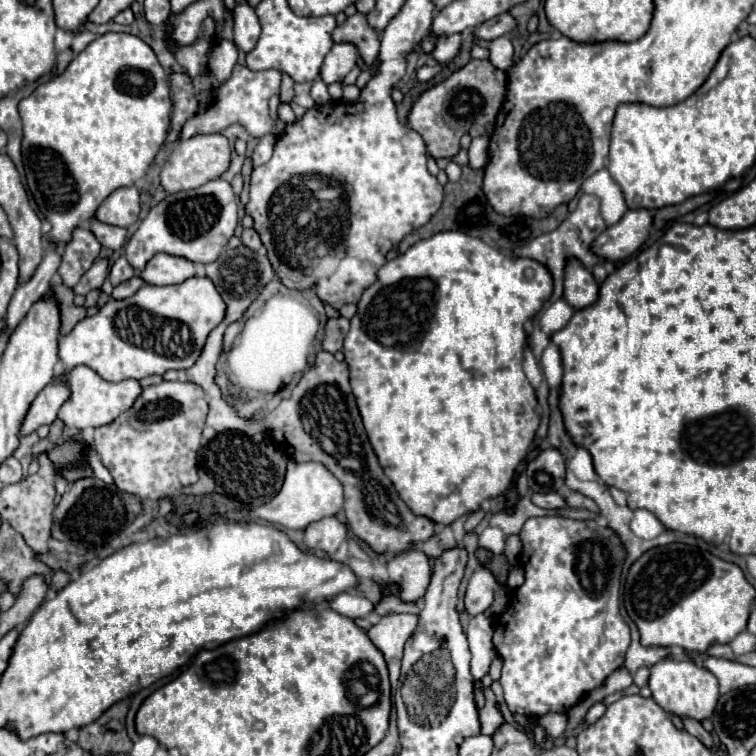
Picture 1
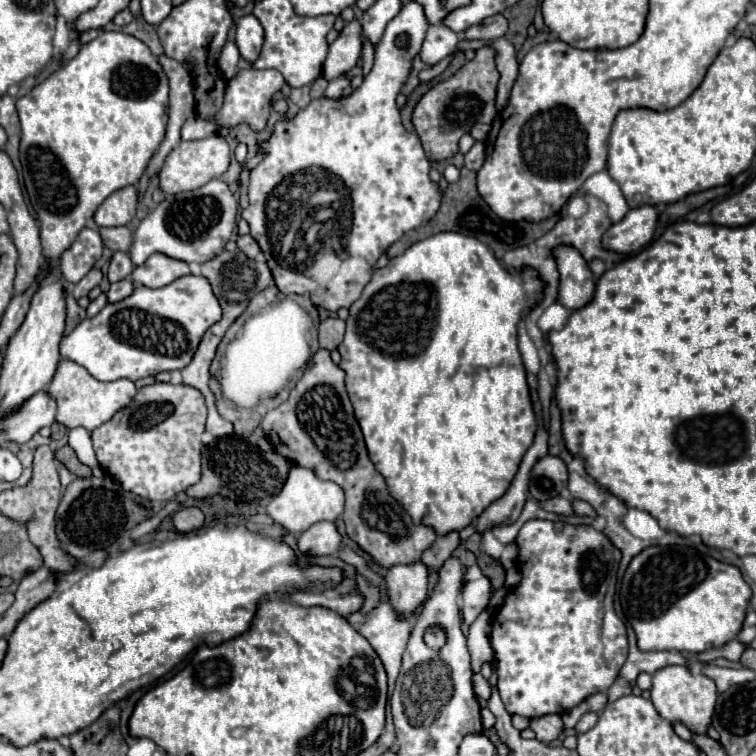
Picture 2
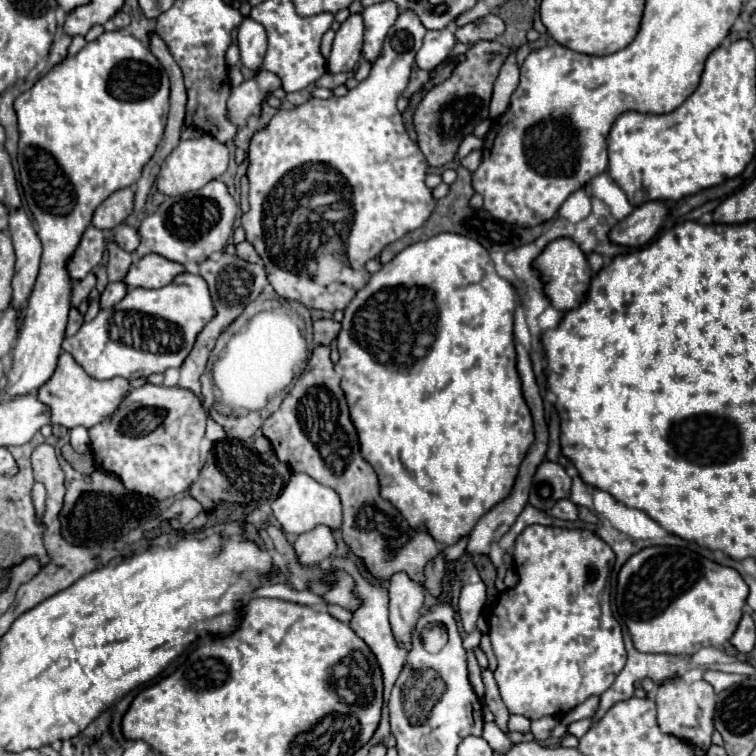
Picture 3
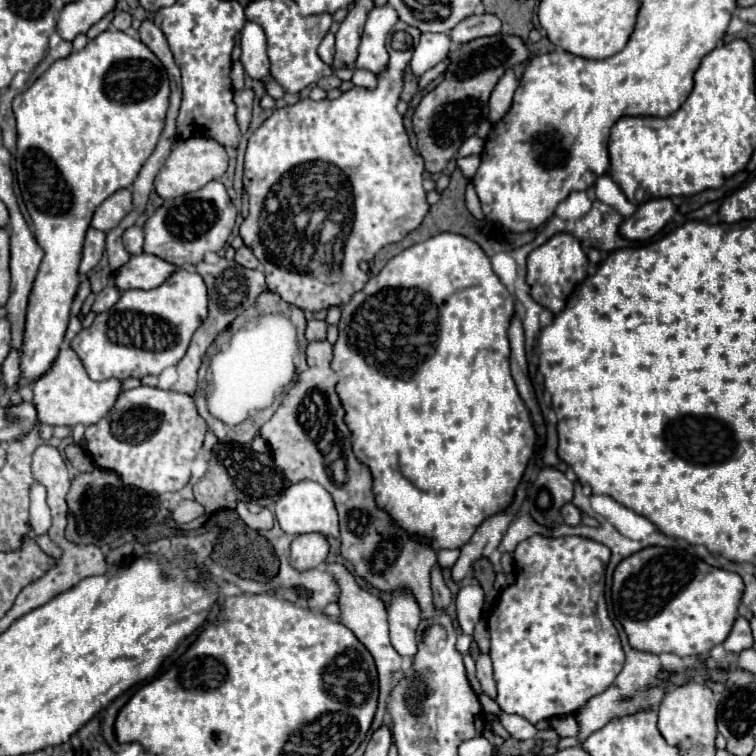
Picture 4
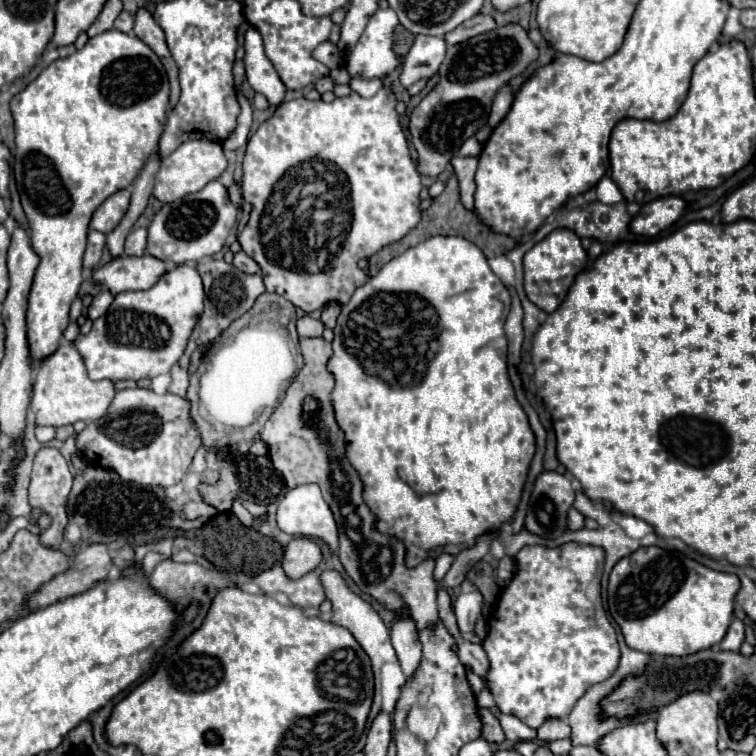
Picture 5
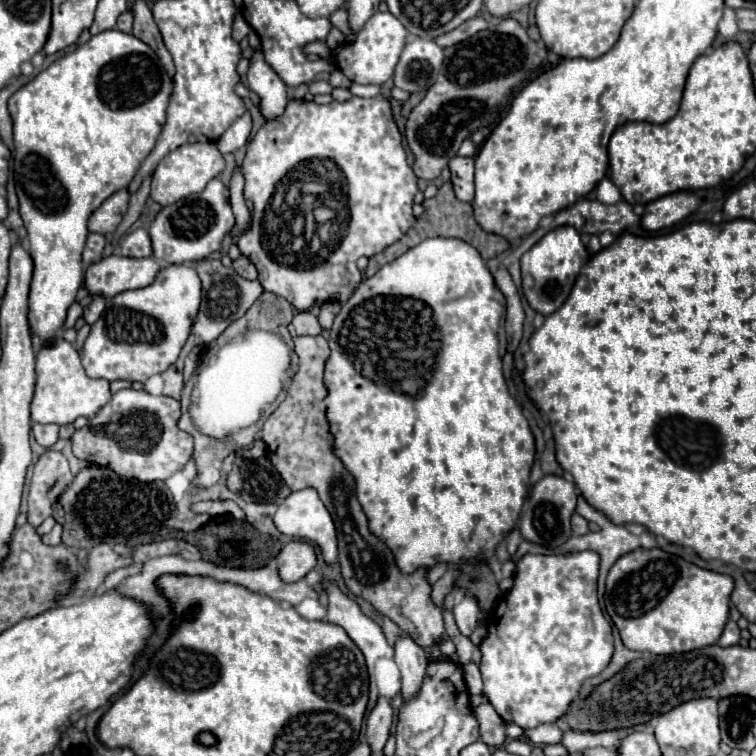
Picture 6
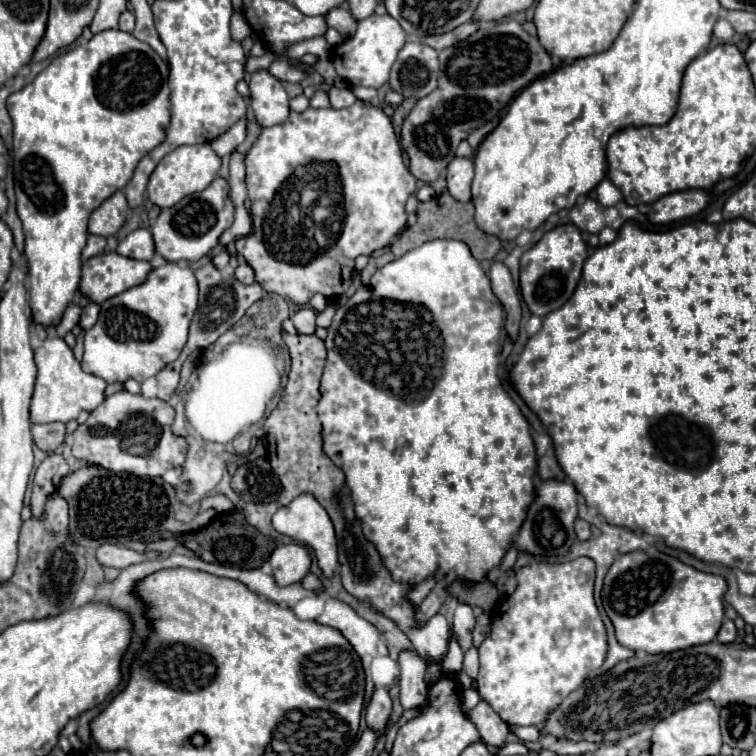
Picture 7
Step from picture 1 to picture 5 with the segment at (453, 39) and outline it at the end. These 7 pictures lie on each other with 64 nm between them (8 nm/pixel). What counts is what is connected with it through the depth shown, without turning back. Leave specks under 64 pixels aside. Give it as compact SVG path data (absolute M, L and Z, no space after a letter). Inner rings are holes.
M416 36L412 48L400 64L400 84L410 88L418 80L430 80L436 76L444 62L446 42L436 36Z

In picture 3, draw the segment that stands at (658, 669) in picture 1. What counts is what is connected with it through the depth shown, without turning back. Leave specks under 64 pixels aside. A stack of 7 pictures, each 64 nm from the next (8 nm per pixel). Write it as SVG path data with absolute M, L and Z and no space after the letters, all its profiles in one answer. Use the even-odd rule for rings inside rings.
M670 680L656 688L656 706L658 706L658 726L664 734L676 736L684 742L692 742L704 754L712 744L714 732L714 708L716 708L716 694L712 686L704 680L698 682L684 682L684 680Z

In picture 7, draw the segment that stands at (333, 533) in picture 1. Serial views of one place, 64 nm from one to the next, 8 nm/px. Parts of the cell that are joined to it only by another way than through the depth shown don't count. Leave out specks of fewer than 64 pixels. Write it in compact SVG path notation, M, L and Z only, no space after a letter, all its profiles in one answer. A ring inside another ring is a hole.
M298 544L278 546L270 554L268 562L272 566L272 576L274 576L276 584L280 584L280 586L300 582L310 568L310 556L308 556L306 548L298 546Z

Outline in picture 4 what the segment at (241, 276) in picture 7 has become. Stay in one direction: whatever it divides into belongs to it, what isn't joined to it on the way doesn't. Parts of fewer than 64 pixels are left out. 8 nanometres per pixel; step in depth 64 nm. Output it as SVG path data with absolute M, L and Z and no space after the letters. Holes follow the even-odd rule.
M242 246L240 250L236 250L236 258L234 260L240 266L244 266L244 268L260 268L260 262L256 260L256 256L246 246Z

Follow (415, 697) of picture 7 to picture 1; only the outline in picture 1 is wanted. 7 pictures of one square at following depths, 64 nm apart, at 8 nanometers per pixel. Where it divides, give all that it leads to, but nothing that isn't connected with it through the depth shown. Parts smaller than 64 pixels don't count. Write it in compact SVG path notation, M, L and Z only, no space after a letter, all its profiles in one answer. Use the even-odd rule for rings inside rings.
M412 548L388 560L388 576L398 588L400 602L420 602L430 584L430 560L420 548Z

